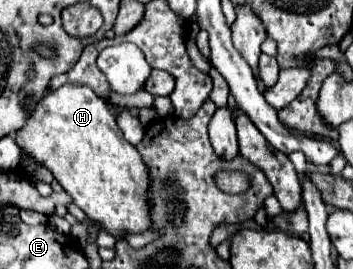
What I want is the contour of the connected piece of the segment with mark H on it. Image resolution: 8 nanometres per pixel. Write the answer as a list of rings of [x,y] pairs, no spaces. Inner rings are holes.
[[[62,85],[56,91],[46,91],[46,95],[34,105],[34,109],[28,111],[28,121],[24,123],[24,127],[16,131],[16,143],[38,165],[44,165],[54,175],[62,189],[72,195],[74,203],[90,219],[98,221],[100,227],[104,227],[114,237],[120,239],[126,233],[144,233],[146,229],[150,229],[148,169],[136,147],[122,137],[112,107],[88,85]]]

